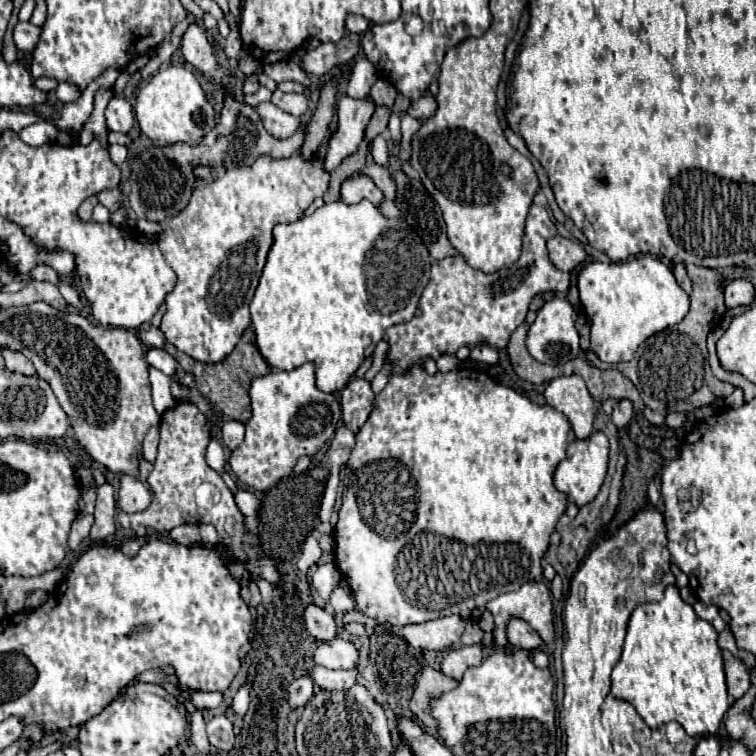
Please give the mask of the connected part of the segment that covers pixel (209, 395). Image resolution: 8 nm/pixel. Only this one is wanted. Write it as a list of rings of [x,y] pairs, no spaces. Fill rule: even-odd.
[[[248,328],[242,334],[242,338],[236,344],[234,352],[230,356],[226,356],[222,362],[218,362],[218,364],[202,364],[202,362],[198,364],[194,358],[178,352],[176,348],[170,348],[170,344],[164,344],[164,350],[168,350],[176,358],[178,366],[184,372],[194,376],[196,390],[200,394],[204,394],[204,398],[210,402],[210,406],[212,406],[212,410],[214,410],[214,414],[218,418],[222,418],[222,420],[240,420],[240,422],[246,422],[246,418],[250,418],[250,398],[248,398],[246,390],[250,388],[250,382],[252,382],[254,376],[262,376],[262,374],[270,372],[270,366],[264,362],[262,354],[258,352],[258,348],[254,344],[254,330],[252,328]],[[240,350],[246,350],[246,364],[244,364],[244,356],[242,356]]]

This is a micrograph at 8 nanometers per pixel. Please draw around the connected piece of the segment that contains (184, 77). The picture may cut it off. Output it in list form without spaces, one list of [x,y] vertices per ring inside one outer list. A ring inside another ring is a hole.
[[[172,64],[162,66],[146,84],[138,88],[134,114],[142,134],[162,146],[178,142],[196,144],[216,126],[216,112],[206,100],[206,94],[200,88],[196,76],[184,66]]]

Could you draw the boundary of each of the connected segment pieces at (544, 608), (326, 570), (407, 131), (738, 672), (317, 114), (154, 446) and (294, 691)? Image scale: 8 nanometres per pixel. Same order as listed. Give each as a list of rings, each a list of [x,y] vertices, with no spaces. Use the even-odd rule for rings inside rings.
[[[524,584],[518,592],[506,592],[486,604],[486,610],[494,616],[494,642],[506,644],[506,618],[524,618],[548,644],[554,640],[552,602],[546,584]]]
[[[328,562],[324,566],[318,566],[318,570],[312,576],[312,582],[314,582],[314,588],[320,592],[320,596],[324,596],[328,600],[330,598],[330,590],[340,582],[336,564]]]
[[[404,114],[402,116],[402,142],[400,142],[400,148],[404,148],[408,154],[410,154],[410,136],[416,130],[418,130],[418,122],[412,116]]]
[[[724,650],[722,654],[724,654],[724,672],[726,672],[728,694],[738,700],[750,688],[750,670],[746,668],[746,664],[740,658],[732,656],[728,650]]]
[[[336,82],[328,84],[326,88],[320,90],[320,104],[314,110],[314,114],[310,116],[310,122],[308,122],[308,128],[306,128],[306,140],[300,148],[300,154],[304,158],[310,158],[310,154],[318,152],[318,146],[322,144],[322,140],[328,132],[328,126],[332,122],[334,108],[336,108],[334,96],[336,96]]]
[[[152,428],[144,442],[142,442],[142,452],[144,452],[144,458],[148,462],[154,462],[156,460],[156,450],[158,450],[158,428]]]
[[[302,676],[302,678],[294,680],[288,686],[288,702],[290,702],[290,706],[294,706],[294,708],[304,706],[310,698],[312,698],[312,678],[310,676]]]

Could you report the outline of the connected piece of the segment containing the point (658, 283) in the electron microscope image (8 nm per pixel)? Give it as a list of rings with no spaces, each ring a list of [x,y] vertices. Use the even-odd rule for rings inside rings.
[[[650,254],[640,258],[630,258],[626,262],[610,262],[610,264],[588,262],[578,274],[578,290],[580,290],[580,302],[584,306],[584,312],[592,328],[592,350],[598,354],[602,362],[610,362],[610,364],[628,362],[646,338],[668,326],[682,322],[690,308],[690,298],[678,286],[672,270],[666,264],[662,264],[658,258],[652,258]]]

